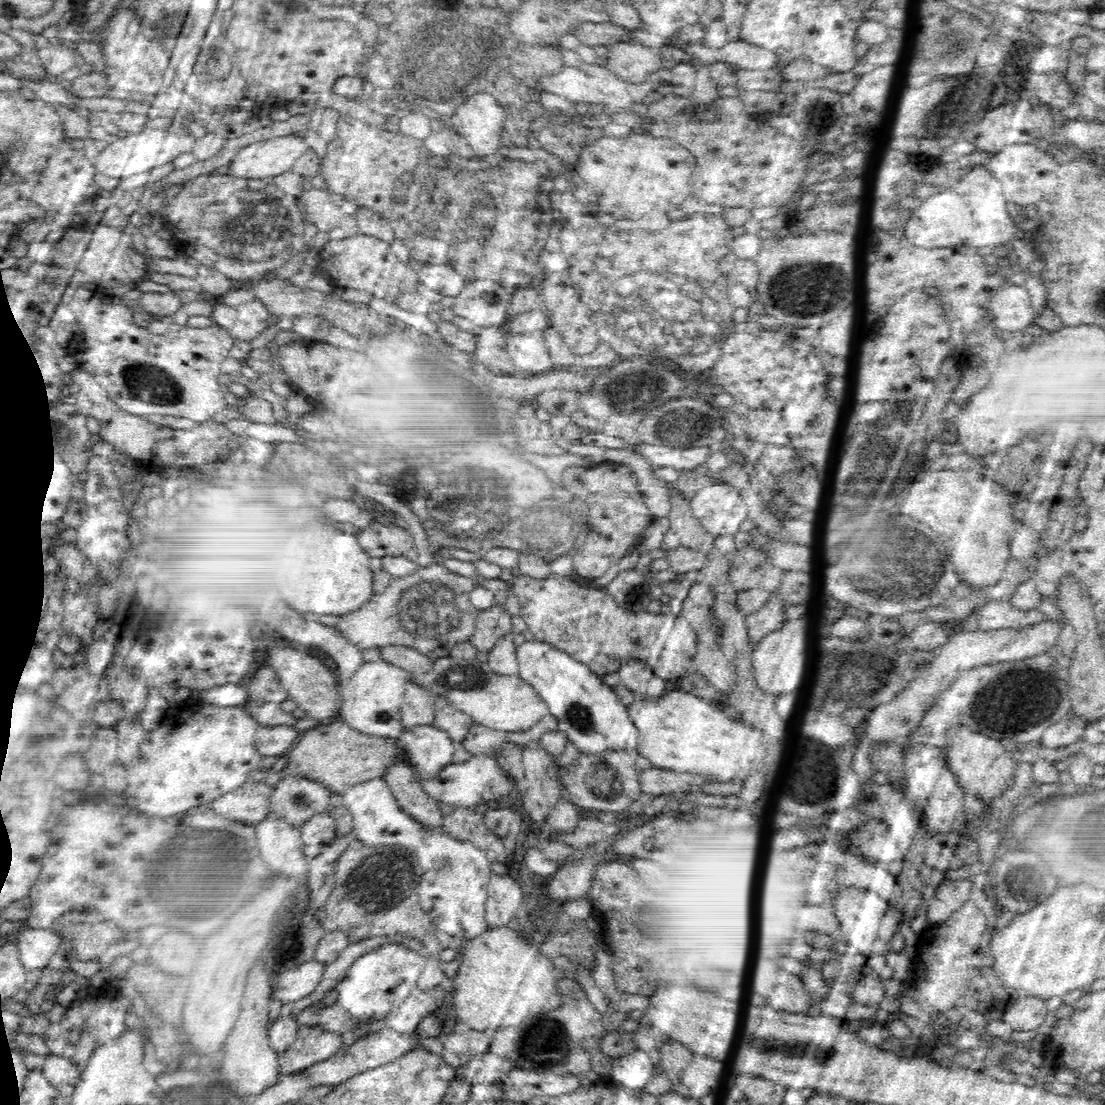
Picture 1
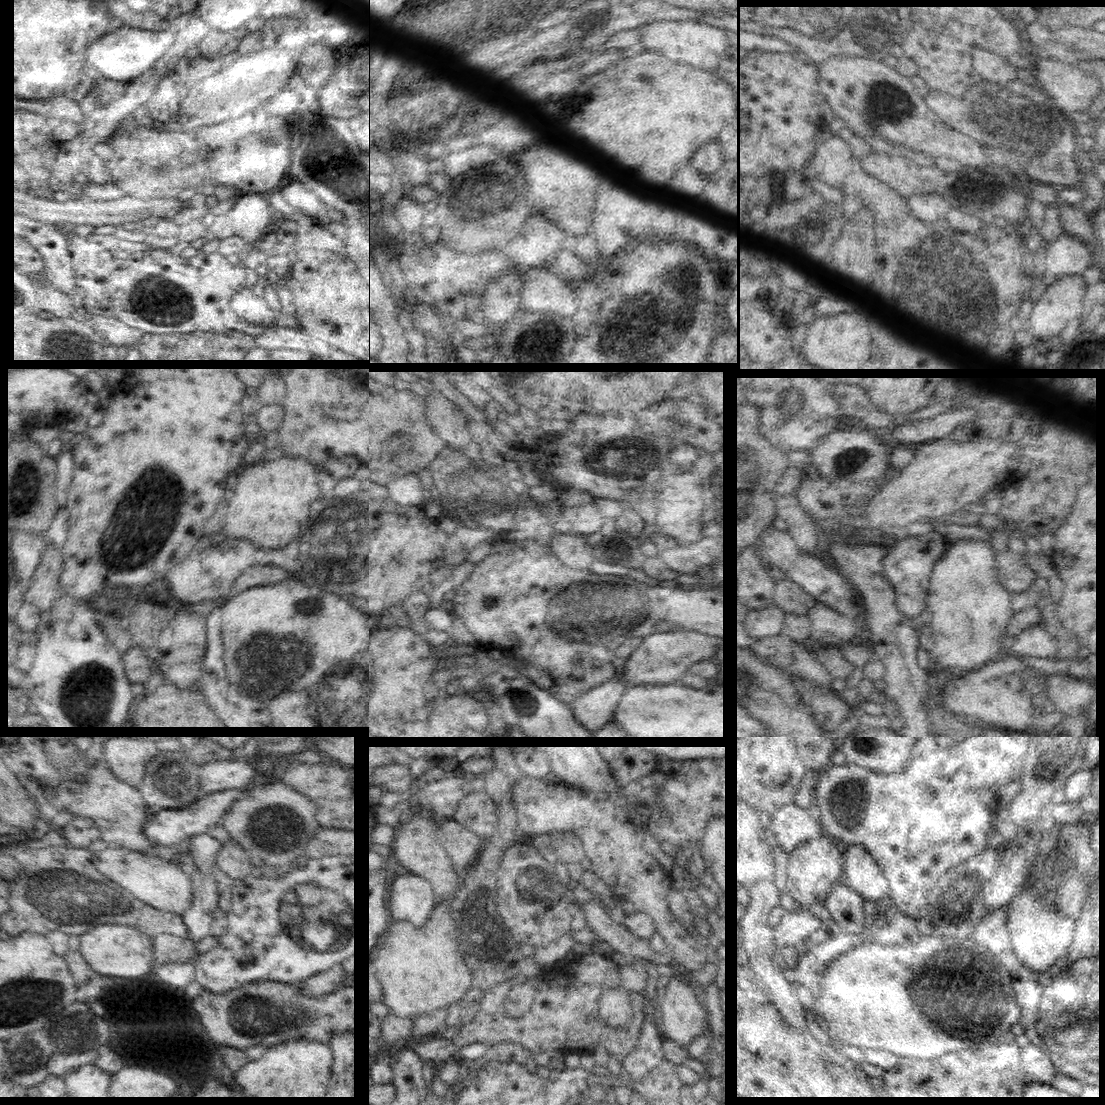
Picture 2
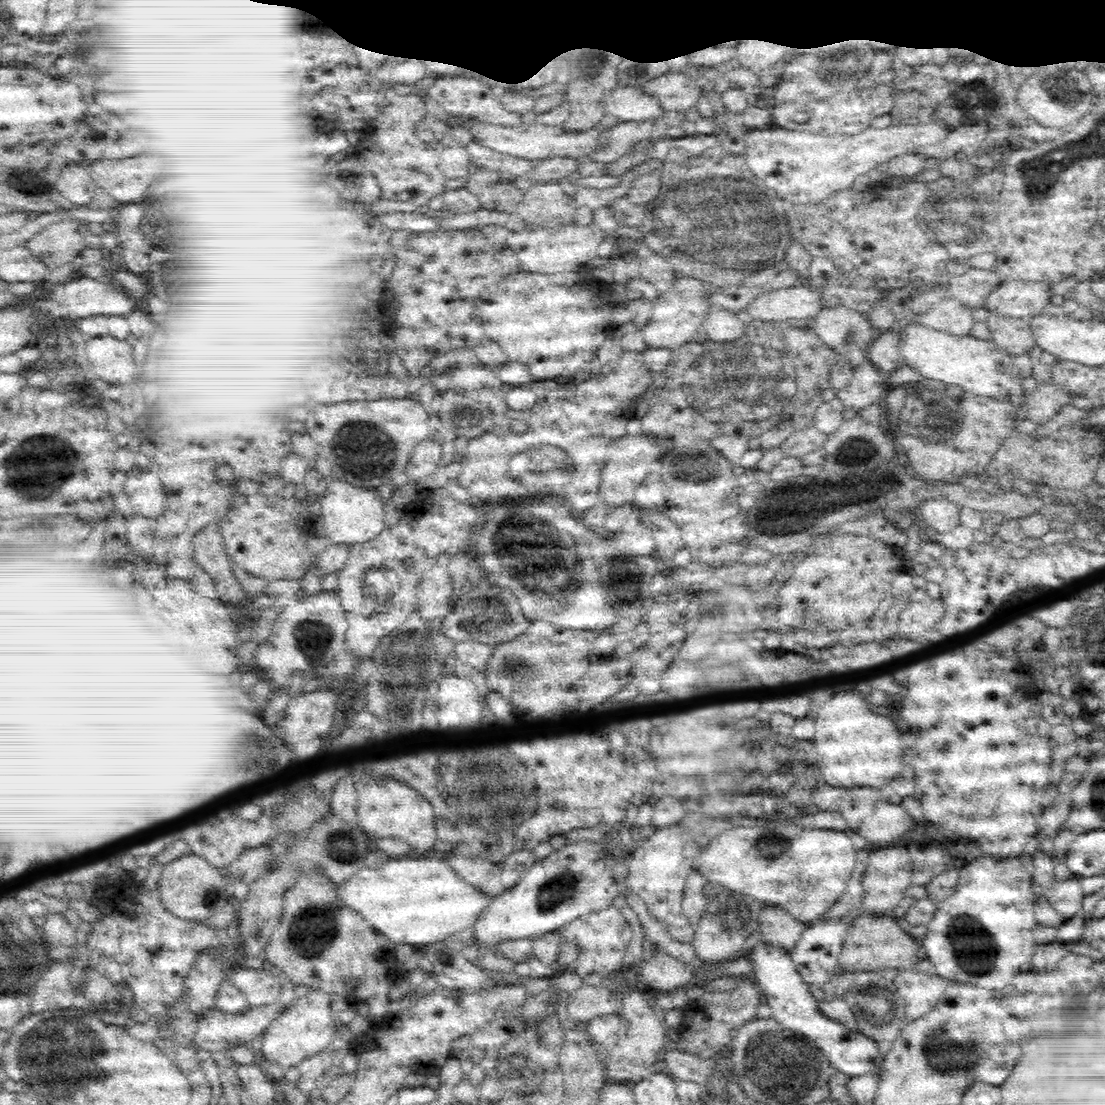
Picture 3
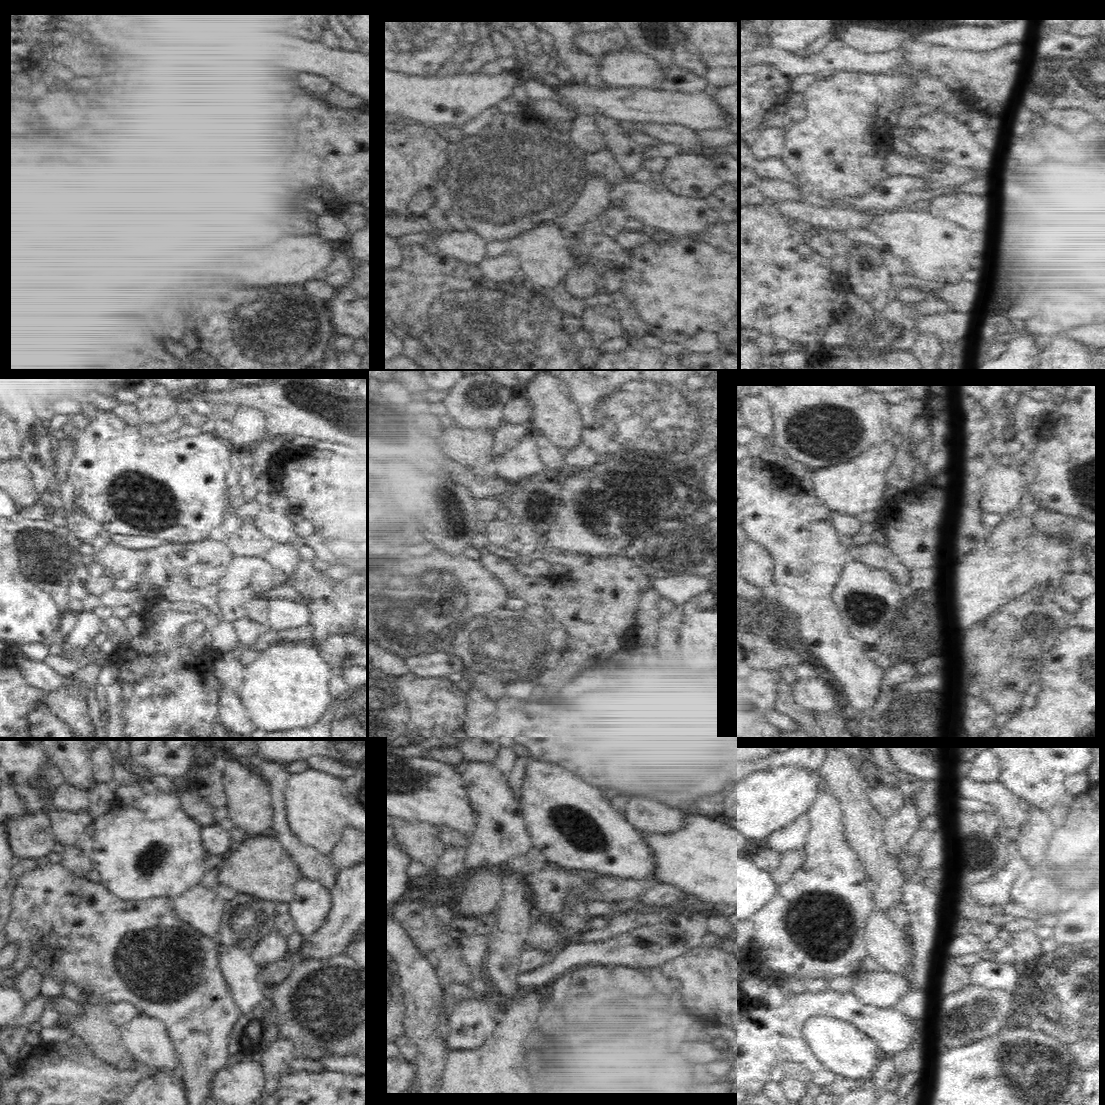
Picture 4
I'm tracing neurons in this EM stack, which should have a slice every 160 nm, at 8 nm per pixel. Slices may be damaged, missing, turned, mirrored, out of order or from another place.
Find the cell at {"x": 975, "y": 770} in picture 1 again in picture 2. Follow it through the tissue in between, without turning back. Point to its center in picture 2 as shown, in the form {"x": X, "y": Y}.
{"x": 884, "y": 739}

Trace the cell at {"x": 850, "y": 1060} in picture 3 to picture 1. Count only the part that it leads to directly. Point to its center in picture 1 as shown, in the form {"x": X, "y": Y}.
{"x": 429, "y": 751}

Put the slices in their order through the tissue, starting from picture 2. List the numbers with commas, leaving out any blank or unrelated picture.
2, 3, 4, 1

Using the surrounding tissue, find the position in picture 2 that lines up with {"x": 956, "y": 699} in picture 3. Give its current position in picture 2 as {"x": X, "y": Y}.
{"x": 194, "y": 427}

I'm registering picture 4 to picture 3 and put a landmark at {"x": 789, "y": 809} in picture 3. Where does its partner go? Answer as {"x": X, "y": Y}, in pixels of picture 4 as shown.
{"x": 348, "y": 750}

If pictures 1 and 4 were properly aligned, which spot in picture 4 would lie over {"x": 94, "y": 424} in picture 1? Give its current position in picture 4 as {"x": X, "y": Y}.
{"x": 82, "y": 548}

